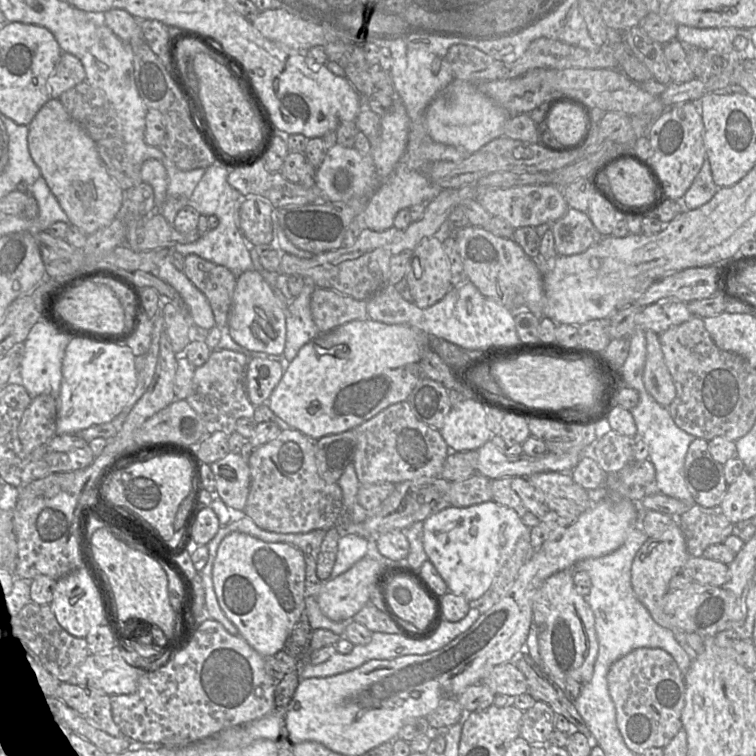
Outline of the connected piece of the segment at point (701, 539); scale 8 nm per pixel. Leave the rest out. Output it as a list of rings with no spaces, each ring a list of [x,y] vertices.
[[[694,504],[677,519],[685,538],[689,556],[701,557],[712,544],[723,543],[732,534],[733,523],[720,506],[703,507]]]

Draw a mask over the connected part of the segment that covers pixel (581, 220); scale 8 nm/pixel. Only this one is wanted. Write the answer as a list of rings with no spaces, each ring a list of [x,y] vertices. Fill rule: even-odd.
[[[568,208],[553,224],[555,250],[558,256],[571,256],[585,252],[603,236],[594,227],[586,212]]]

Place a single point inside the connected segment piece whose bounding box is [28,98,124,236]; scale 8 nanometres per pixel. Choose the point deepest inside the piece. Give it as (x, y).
(68, 159)

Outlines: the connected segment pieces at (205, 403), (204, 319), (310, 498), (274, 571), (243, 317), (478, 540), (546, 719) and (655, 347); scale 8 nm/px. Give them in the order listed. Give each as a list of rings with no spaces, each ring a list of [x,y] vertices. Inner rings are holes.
[[[215,349],[202,366],[195,368],[186,401],[201,418],[209,434],[223,432],[230,435],[235,432],[238,419],[253,419],[255,406],[246,392],[247,365],[246,355],[228,349]]]
[[[170,253],[160,264],[159,276],[182,297],[194,324],[206,330],[215,326],[214,315],[207,298],[194,286],[183,271],[175,268],[170,260]]]
[[[284,426],[275,439],[253,450],[248,465],[250,492],[244,512],[259,528],[281,534],[308,533],[316,529],[328,530],[336,526],[343,516],[342,491],[338,483],[327,483],[319,476],[315,442],[302,432]]]
[[[233,532],[227,535],[220,543],[212,569],[213,586],[219,605],[227,618],[237,627],[241,635],[249,645],[263,656],[273,656],[284,648],[287,638],[291,635],[295,626],[304,618],[305,610],[305,575],[306,564],[303,553],[296,547],[287,543],[269,543],[259,540],[242,532]]]
[[[248,270],[236,279],[228,317],[228,332],[241,347],[252,352],[282,355],[286,341],[286,315],[268,283],[255,270]]]
[[[493,500],[468,507],[449,506],[423,521],[423,547],[428,560],[447,584],[449,592],[472,602],[488,591],[499,570],[512,554],[518,539],[527,531],[530,528],[522,522],[515,510]]]
[[[536,701],[531,708],[523,711],[519,736],[531,746],[547,744],[550,734],[555,730],[555,714],[549,704]]]
[[[645,330],[646,362],[643,382],[649,394],[663,407],[668,407],[676,396],[673,378],[665,363],[659,335]]]

